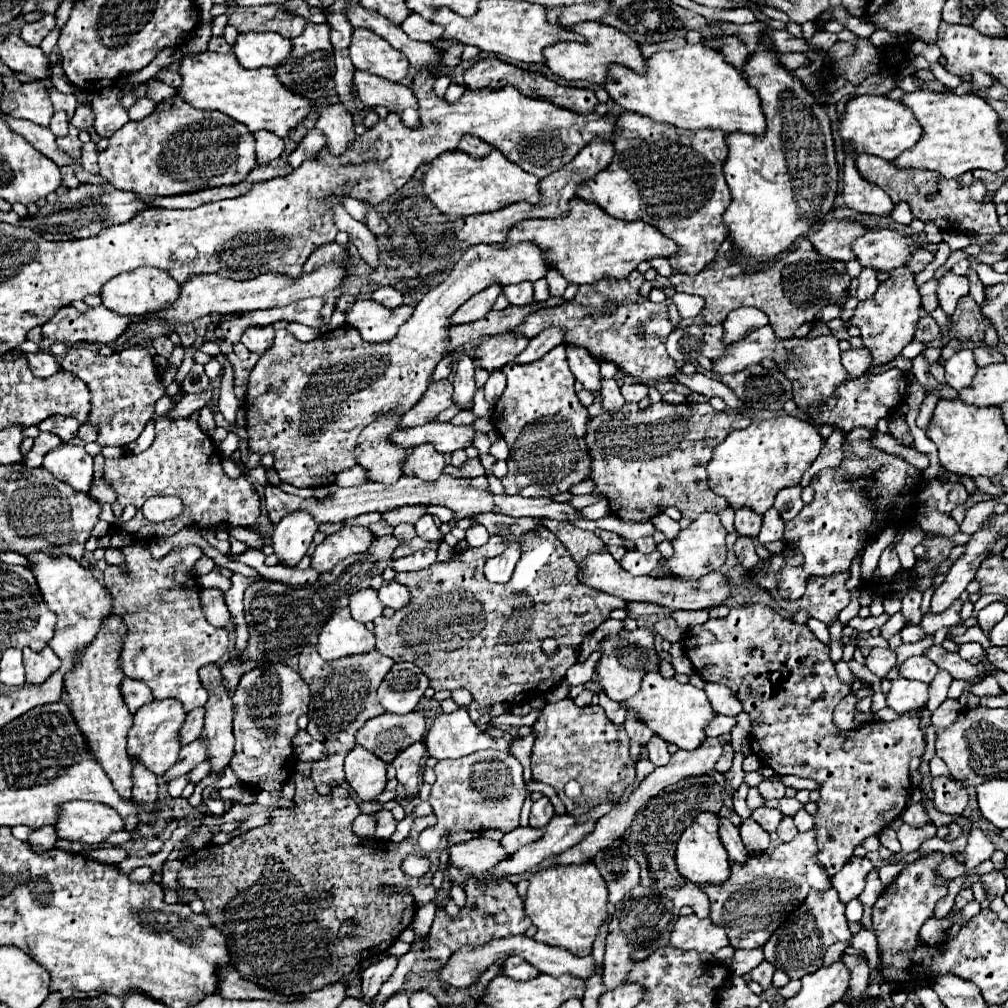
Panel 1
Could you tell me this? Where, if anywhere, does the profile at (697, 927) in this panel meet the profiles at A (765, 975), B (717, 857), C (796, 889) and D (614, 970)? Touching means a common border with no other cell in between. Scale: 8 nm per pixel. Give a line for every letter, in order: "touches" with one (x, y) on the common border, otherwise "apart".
A: apart
B: apart
C: touches (723, 928)
D: touches (699, 916)

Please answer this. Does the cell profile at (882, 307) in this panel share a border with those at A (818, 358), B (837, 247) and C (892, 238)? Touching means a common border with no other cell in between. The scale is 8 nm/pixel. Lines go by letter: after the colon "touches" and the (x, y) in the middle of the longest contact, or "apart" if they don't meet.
A: apart
B: apart
C: touches (897, 267)

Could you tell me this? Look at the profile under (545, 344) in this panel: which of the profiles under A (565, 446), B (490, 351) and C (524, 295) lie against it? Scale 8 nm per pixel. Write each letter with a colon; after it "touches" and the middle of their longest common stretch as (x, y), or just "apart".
A: touches (540, 357)
B: touches (523, 350)
C: apart

